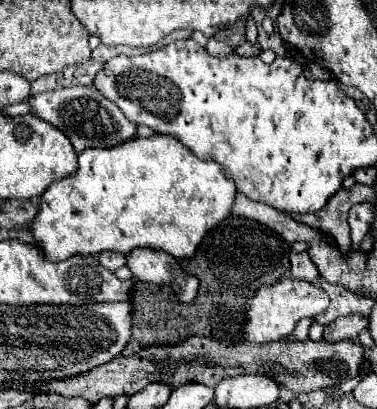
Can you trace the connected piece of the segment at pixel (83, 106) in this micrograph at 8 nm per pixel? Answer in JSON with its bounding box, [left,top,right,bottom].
[26,86,136,154]

